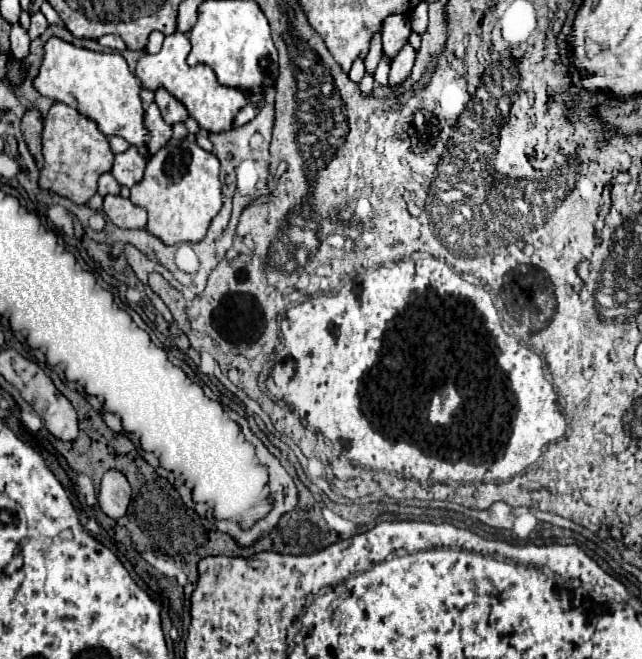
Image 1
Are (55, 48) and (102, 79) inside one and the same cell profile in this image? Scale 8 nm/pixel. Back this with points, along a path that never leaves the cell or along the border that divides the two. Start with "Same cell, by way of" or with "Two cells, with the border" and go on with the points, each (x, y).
Same cell, by way of (76, 77)

